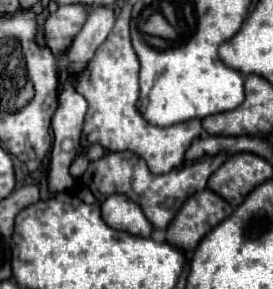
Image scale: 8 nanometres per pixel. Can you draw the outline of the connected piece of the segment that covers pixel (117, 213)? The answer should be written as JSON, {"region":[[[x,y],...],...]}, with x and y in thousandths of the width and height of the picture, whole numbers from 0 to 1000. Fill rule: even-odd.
{"region":[[[414,671],[370,706],[370,754],[392,782],[495,817],[546,817],[560,796],[516,720],[451,671]]]}

